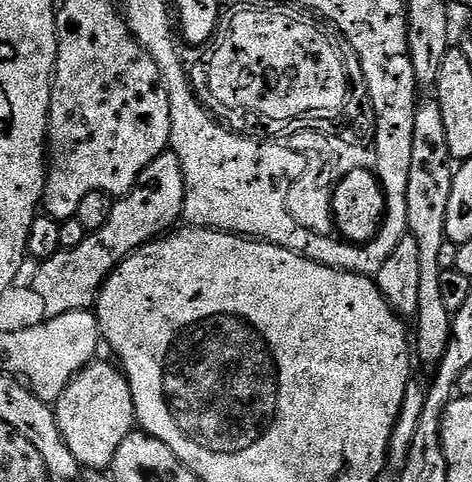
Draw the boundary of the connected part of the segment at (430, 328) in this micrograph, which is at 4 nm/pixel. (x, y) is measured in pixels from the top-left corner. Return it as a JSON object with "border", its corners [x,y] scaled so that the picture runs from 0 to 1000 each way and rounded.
{"border":[[[896,205],[879,222],[875,249],[873,330],[864,369],[864,479],[890,506],[890,622],[886,624],[886,693],[881,685],[881,743],[894,751],[926,755],[949,730],[953,691],[962,662],[941,639],[932,616],[932,515],[947,502],[945,459],[949,415],[958,407],[962,330],[947,303],[941,245],[922,205]]]}

